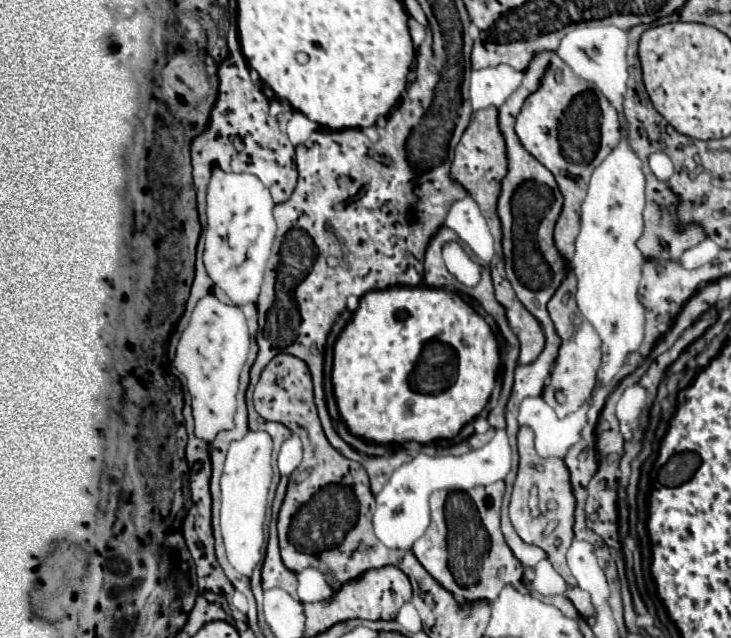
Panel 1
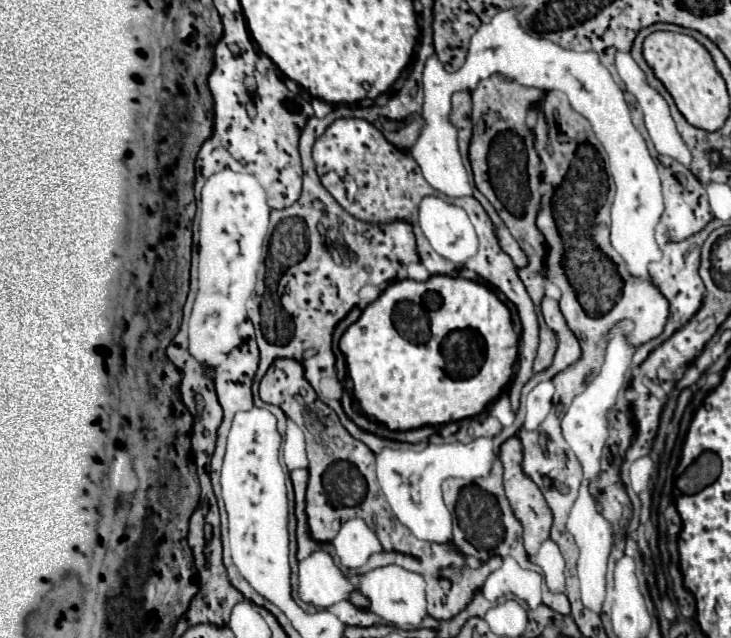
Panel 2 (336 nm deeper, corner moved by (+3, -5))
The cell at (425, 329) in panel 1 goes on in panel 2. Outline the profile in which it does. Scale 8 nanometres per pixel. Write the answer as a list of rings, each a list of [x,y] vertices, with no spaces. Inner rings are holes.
[[[430,276],[430,280],[426,280],[426,282],[416,282],[416,280],[392,282],[378,296],[378,300],[368,304],[368,308],[360,314],[360,318],[342,334],[340,350],[346,358],[348,374],[354,382],[354,398],[358,400],[362,412],[368,418],[374,418],[374,420],[382,422],[390,430],[416,430],[416,428],[424,428],[424,426],[440,426],[440,424],[448,424],[448,422],[456,422],[456,420],[462,420],[462,418],[476,416],[492,400],[496,400],[500,396],[500,392],[504,390],[504,384],[510,382],[510,378],[512,378],[512,366],[514,366],[516,356],[518,356],[518,336],[516,336],[514,326],[512,326],[510,310],[494,296],[494,292],[488,286],[476,284],[476,282],[464,280],[464,278]]]

